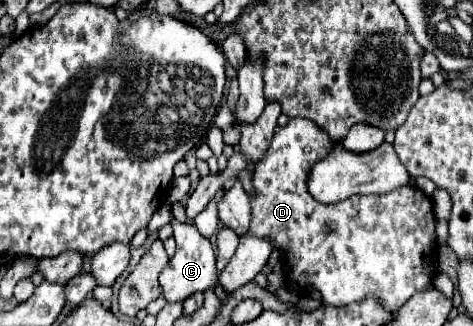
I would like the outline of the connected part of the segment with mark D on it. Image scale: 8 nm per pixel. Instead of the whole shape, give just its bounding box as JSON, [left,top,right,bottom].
[251,118,437,310]

